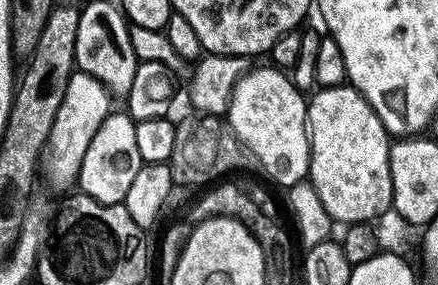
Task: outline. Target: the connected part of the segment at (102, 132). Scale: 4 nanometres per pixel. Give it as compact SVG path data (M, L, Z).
M126 112L110 113L102 120L102 124L98 124L98 132L94 132L90 146L86 148L86 156L82 156L79 193L104 204L119 206L123 203L126 192L130 192L130 184L134 176L138 176L142 165L138 156L135 127L136 122Z

